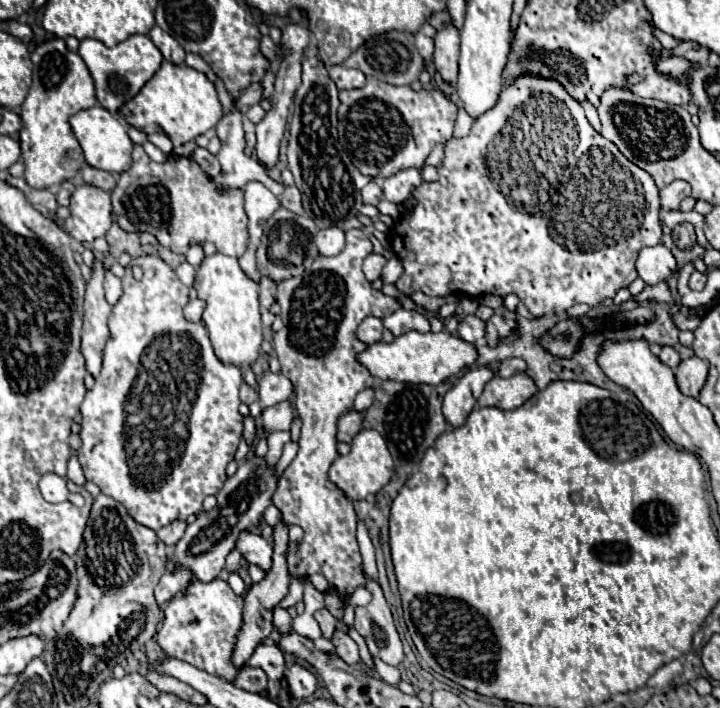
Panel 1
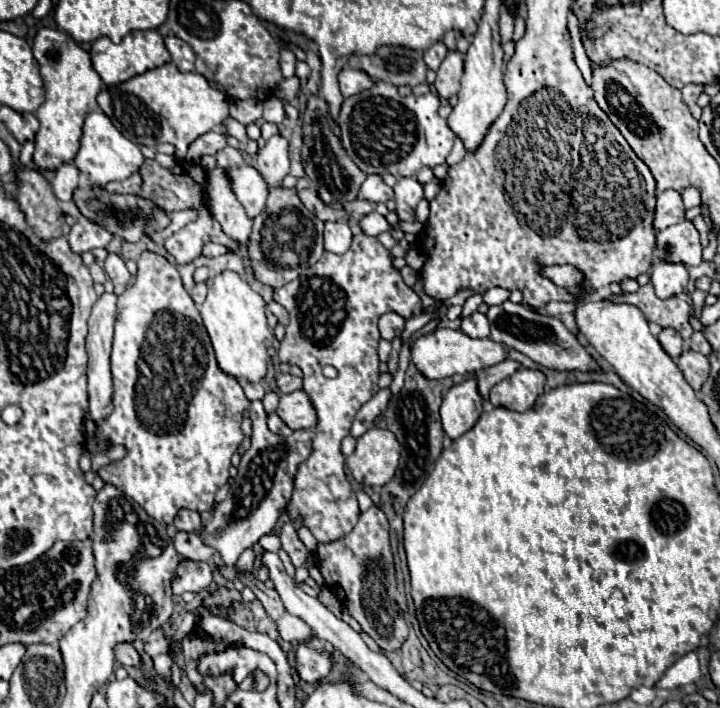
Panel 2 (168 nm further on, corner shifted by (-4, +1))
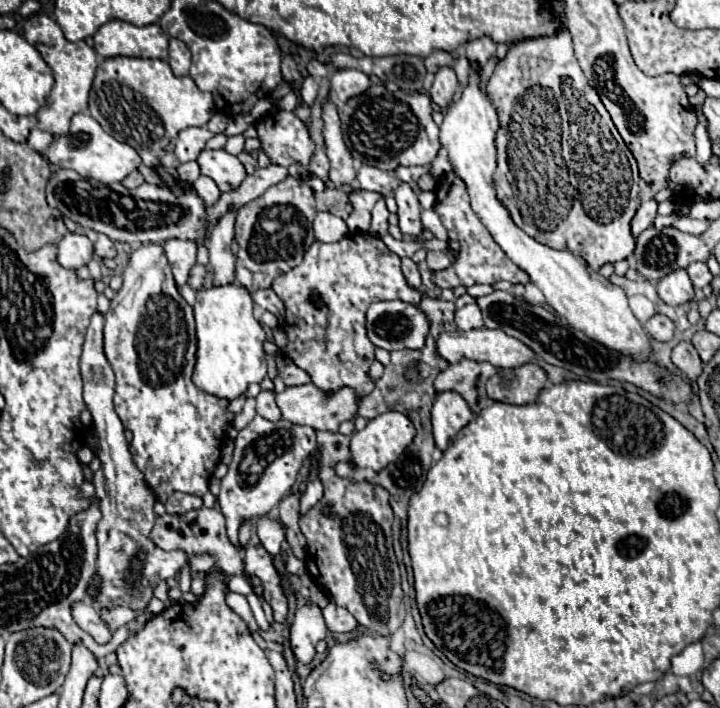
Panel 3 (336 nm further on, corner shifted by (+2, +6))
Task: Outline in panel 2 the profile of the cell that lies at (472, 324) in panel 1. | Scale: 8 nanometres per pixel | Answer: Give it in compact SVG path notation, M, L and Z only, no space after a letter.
M472 313L470 317L462 317L462 327L460 327L468 337L490 337L490 325L486 315L482 313Z

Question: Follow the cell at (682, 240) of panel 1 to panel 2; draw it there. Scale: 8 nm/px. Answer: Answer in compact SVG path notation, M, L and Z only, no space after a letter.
M680 221L672 227L666 227L664 231L658 231L654 261L700 265L702 245L696 227L690 221Z

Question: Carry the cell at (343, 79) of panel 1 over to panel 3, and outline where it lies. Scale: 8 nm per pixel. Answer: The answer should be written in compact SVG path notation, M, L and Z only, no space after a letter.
M340 68L334 74L330 74L330 88L342 102L352 98L354 94L362 94L368 86L370 86L370 78L360 70Z

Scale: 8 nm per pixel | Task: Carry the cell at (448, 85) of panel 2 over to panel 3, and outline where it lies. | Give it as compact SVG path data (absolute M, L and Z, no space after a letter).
M442 66L438 72L436 72L436 78L434 78L434 84L430 88L430 98L432 102L436 102L442 110L452 102L452 96L454 92L458 90L458 78L456 78L456 72L450 68L450 66Z

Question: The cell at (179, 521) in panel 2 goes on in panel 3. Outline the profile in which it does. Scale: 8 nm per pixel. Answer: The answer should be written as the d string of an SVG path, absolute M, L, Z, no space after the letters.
M172 494L166 500L166 512L168 514L186 514L190 510L202 508L202 498L194 498L190 494Z

